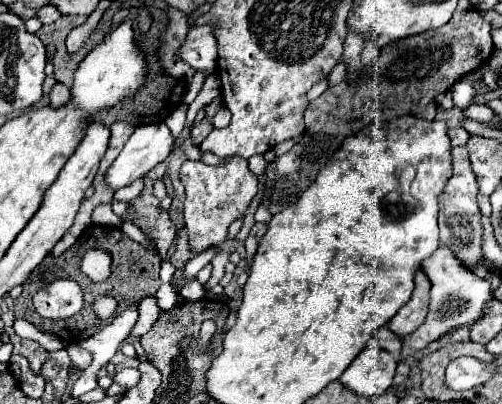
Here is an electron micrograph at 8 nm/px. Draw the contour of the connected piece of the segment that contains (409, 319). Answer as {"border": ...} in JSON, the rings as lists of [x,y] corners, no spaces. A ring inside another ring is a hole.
{"border":[[[416,272],[414,276],[414,292],[412,298],[396,312],[396,316],[388,322],[388,328],[396,334],[396,336],[406,336],[412,334],[424,320],[426,316],[426,308],[428,308],[428,292],[430,292],[430,280],[426,278],[424,272]]]}

